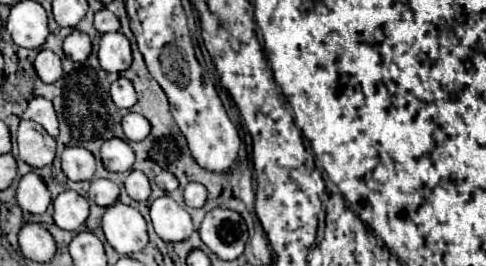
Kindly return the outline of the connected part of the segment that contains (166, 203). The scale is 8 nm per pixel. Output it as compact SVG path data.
M162 196L152 202L150 218L156 234L164 242L182 242L190 238L190 234L194 232L190 214L186 212L186 208L176 204L170 196Z

